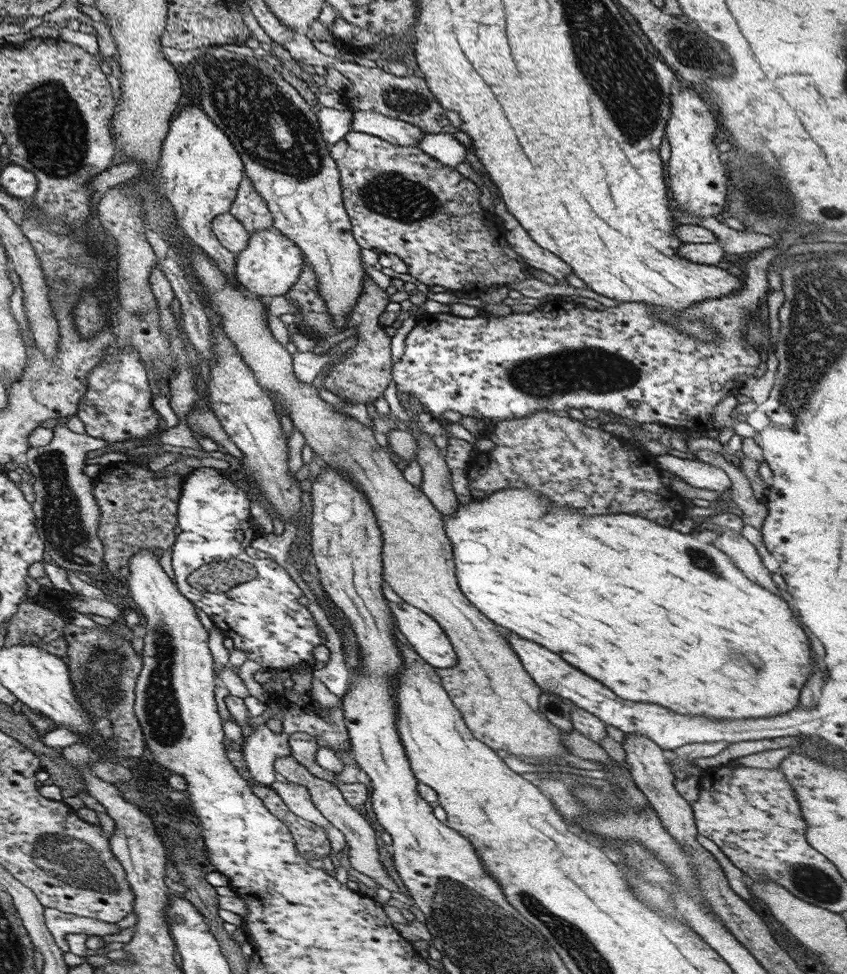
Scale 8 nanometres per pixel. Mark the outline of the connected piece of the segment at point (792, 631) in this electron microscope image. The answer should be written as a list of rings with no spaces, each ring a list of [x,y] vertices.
[[[525,486],[497,489],[483,498],[459,503],[450,516],[440,517],[440,520],[445,536],[451,542],[451,558],[455,562],[455,578],[461,594],[501,630],[509,630],[511,634],[557,654],[567,664],[605,684],[617,697],[661,704],[679,714],[701,714],[713,718],[731,718],[731,714],[733,718],[773,716],[795,706],[795,696],[799,696],[811,662],[807,638],[801,632],[803,629],[798,625],[789,604],[747,579],[715,543],[703,543],[695,539],[695,531],[683,534],[670,526],[661,526],[631,514],[583,516],[569,507],[557,508],[551,505],[551,501]]]

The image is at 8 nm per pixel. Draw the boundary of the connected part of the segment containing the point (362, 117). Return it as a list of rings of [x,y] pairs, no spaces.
[[[359,110],[351,113],[351,131],[370,134],[393,145],[406,148],[417,146],[417,141],[423,135],[416,126],[377,112]]]

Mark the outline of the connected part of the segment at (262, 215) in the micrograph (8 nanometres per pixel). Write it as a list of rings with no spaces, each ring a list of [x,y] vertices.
[[[247,176],[240,181],[228,213],[243,225],[247,235],[251,235],[257,229],[265,229],[272,224],[265,201],[253,189],[251,180]]]

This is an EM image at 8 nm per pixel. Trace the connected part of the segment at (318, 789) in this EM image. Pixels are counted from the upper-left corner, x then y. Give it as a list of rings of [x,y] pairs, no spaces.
[[[281,756],[275,758],[270,764],[270,771],[279,772],[283,775],[287,781],[299,783],[307,787],[311,802],[315,805],[315,808],[325,817],[325,820],[343,833],[347,844],[348,861],[351,868],[354,868],[359,873],[369,877],[377,885],[381,886],[385,890],[391,892],[398,892],[398,888],[395,882],[389,878],[387,872],[384,870],[381,862],[379,861],[379,854],[377,853],[377,840],[375,840],[375,833],[373,828],[367,823],[366,818],[359,813],[356,809],[353,809],[351,805],[345,802],[345,799],[341,796],[333,784],[326,780],[319,779],[315,775],[311,774],[307,769],[303,768],[301,764],[297,763],[291,756]]]

